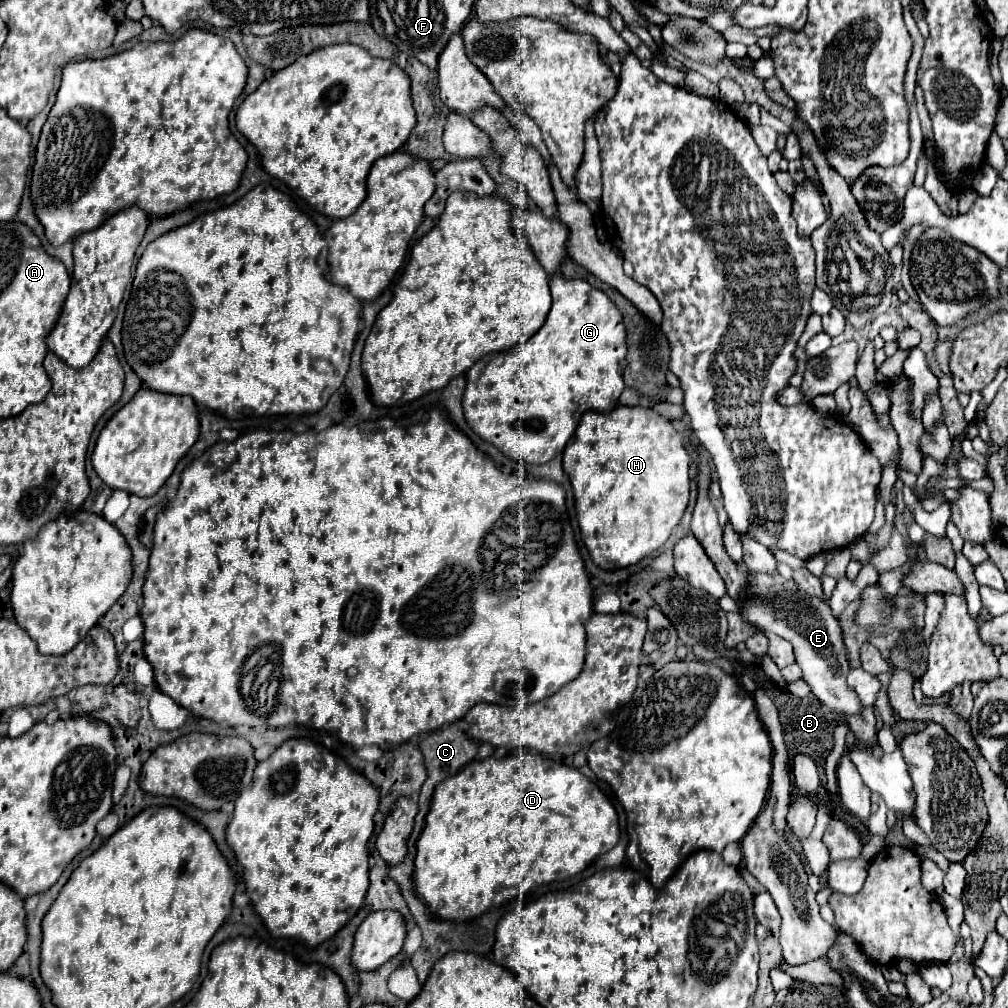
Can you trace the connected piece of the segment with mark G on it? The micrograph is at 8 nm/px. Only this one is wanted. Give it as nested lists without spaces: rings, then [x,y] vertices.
[[[553,273],[549,285],[553,307],[545,325],[517,351],[491,353],[477,361],[467,373],[467,387],[463,393],[463,411],[469,427],[503,455],[531,465],[547,463],[559,455],[585,411],[613,411],[625,387],[625,327],[619,309],[601,289],[583,279],[565,279],[561,273]]]

